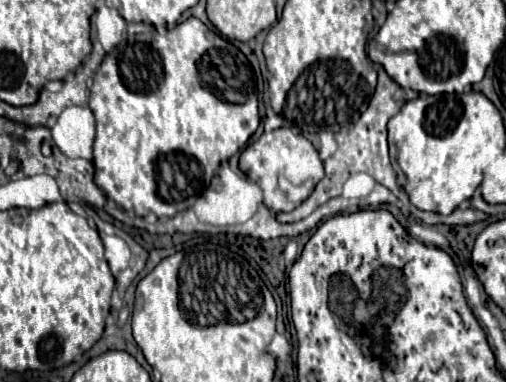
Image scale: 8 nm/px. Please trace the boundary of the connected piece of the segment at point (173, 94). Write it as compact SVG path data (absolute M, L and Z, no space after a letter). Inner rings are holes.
M196 17L176 25L168 35L134 35L124 49L114 49L104 57L90 87L90 109L96 117L94 181L116 205L126 211L134 209L138 217L148 213L172 217L194 205L220 163L238 153L260 125L256 85L248 59Z

